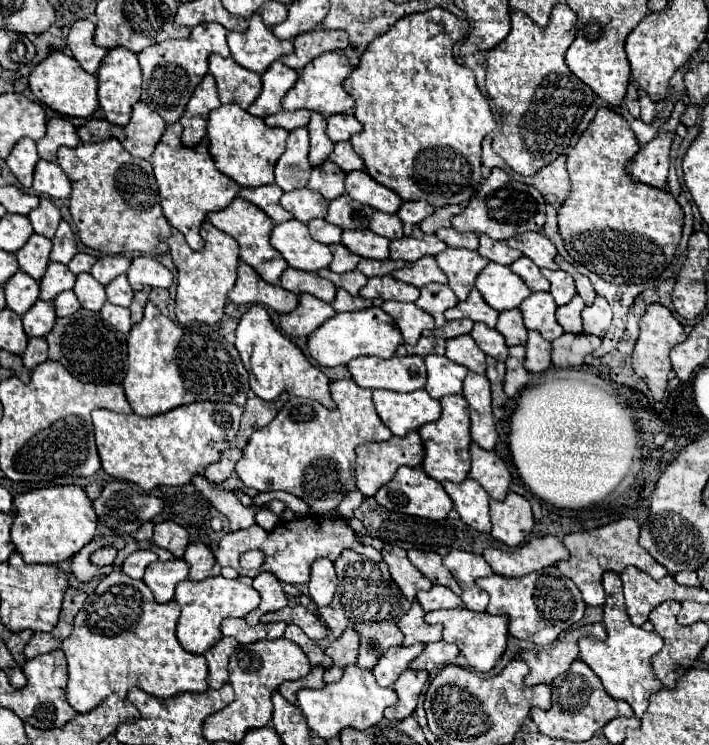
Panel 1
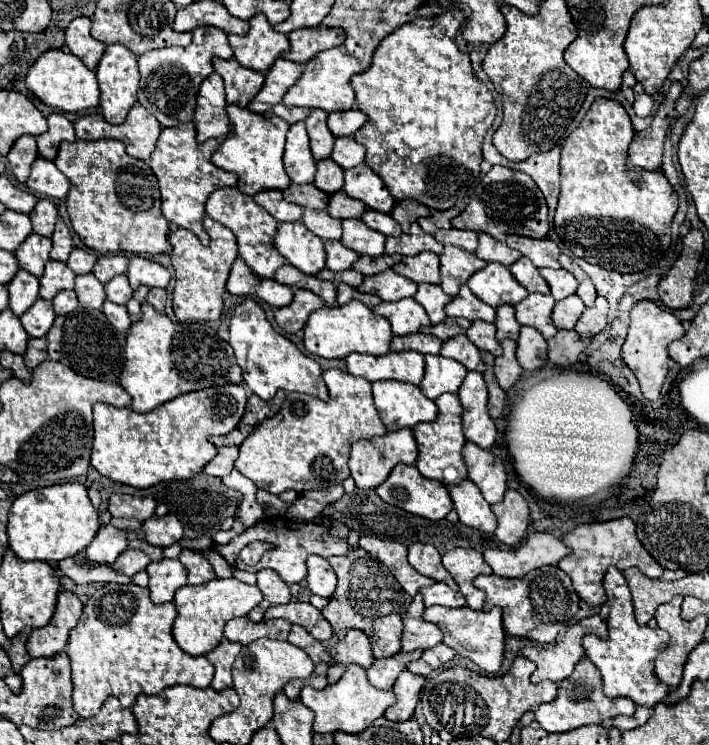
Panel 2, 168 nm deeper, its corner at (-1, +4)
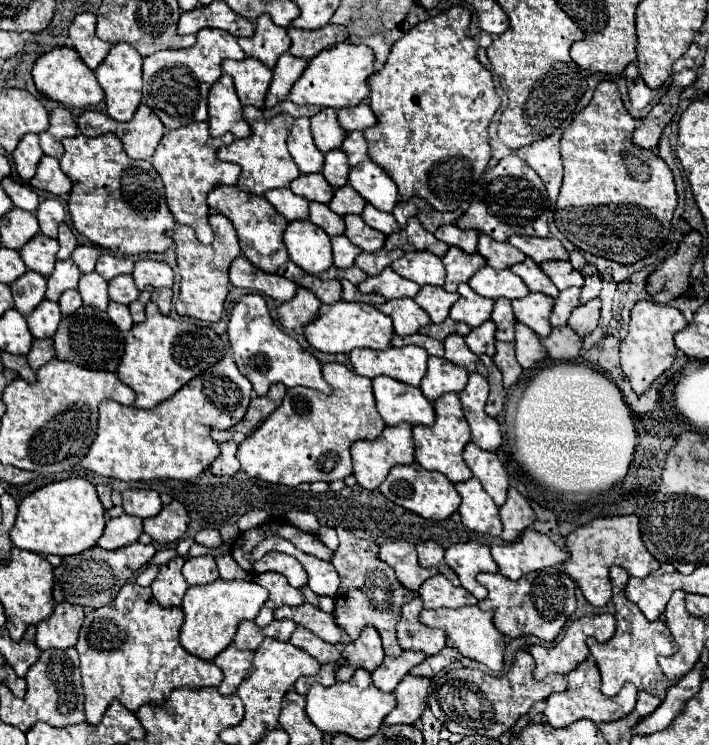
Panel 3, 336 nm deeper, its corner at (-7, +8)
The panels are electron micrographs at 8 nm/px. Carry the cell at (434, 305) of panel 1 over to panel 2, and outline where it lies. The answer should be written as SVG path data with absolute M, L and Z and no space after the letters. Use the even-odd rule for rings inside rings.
M418 284L418 292L414 294L414 300L424 306L424 310L430 316L432 324L438 324L446 318L444 306L452 300L440 286L436 284Z

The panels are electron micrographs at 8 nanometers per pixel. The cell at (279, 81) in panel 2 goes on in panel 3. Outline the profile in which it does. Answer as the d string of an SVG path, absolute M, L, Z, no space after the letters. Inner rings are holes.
M284 54L280 56L278 64L274 66L272 70L272 82L270 82L270 90L268 90L268 96L266 96L266 102L264 102L264 108L272 108L276 106L278 102L286 100L288 98L288 92L290 88L294 86L294 82L302 76L304 68L306 68L306 60L304 58L296 58L292 54Z

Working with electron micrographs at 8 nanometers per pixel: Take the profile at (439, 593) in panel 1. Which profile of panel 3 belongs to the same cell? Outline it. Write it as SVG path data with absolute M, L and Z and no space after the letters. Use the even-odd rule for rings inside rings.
M442 574L432 576L424 586L420 586L418 596L424 602L424 608L434 610L434 608L460 608L468 604L476 604L478 600L466 592L462 586L454 586L448 578Z

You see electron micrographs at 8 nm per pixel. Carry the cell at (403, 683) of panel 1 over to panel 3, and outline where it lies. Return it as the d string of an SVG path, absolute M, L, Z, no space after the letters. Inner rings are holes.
M404 676L402 682L396 686L394 696L396 696L396 708L384 718L386 726L392 724L414 724L426 708L426 698L428 698L428 678L414 678L414 676Z

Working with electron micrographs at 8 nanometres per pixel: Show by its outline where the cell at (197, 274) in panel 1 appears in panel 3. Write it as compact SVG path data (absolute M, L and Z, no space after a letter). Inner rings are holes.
M210 214L210 226L214 230L214 242L204 246L198 242L192 228L176 224L172 230L172 240L176 242L176 258L180 268L180 296L176 300L176 312L186 318L196 318L204 322L218 322L224 310L224 300L228 294L228 268L234 258L240 256L238 236L228 218L222 214Z

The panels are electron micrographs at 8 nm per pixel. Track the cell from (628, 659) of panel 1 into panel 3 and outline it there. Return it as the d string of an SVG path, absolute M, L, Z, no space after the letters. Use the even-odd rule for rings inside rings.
M620 566L610 568L610 582L612 582L612 590L614 590L612 600L616 606L616 620L618 620L616 634L608 642L598 642L592 638L588 640L590 654L594 656L596 666L602 674L602 688L600 690L604 696L616 696L616 692L620 692L622 684L632 682L638 690L650 692L658 698L664 698L668 686L664 686L666 676L660 672L656 656L676 652L676 644L672 640L672 634L662 620L648 622L644 618L644 614L640 612L640 608L636 604L628 602L628 598L624 596L624 588L628 584L628 574Z

